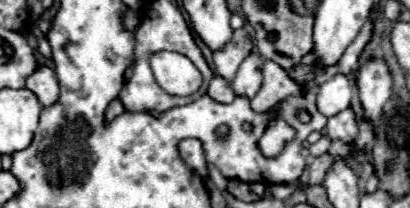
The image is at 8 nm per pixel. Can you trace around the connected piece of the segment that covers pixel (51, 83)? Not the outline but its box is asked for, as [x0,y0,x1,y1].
[26,66,60,108]

